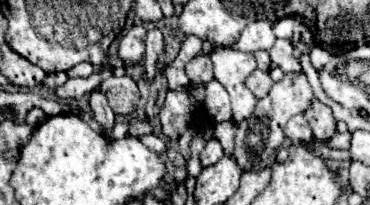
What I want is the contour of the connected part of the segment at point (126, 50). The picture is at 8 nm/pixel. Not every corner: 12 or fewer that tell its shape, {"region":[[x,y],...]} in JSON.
{"region":[[130,27],[118,45],[122,61],[140,63],[146,29]]}

